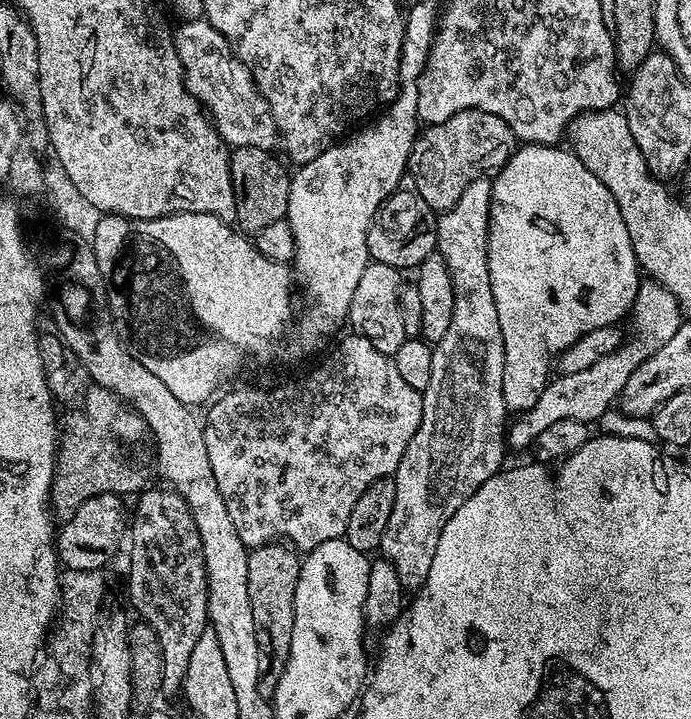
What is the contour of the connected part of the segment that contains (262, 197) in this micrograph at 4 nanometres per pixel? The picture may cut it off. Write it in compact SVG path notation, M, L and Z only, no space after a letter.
M258 146L232 148L230 152L230 182L236 199L235 223L248 234L258 233L262 226L270 226L270 222L278 222L288 215L290 172L280 165L279 155L272 155L276 154Z

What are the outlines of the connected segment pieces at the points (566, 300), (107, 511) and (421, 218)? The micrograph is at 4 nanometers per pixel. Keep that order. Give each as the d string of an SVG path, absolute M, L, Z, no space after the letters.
M551 144L517 147L504 167L495 173L488 219L488 265L490 290L494 290L494 306L498 306L498 326L502 326L504 343L502 398L512 414L532 409L550 379L548 367L551 364L553 367L554 358L576 344L582 334L619 325L619 320L629 315L642 283L642 269L636 263L618 202L582 166L575 152Z
M115 492L86 498L70 519L59 525L55 533L56 555L67 571L107 569L112 555L120 548L120 539L126 536L126 512L124 516L124 504L120 500L123 499Z
M401 186L380 204L366 234L369 257L375 263L394 266L398 270L415 270L431 252L436 251L437 213L426 206L426 198L411 186Z

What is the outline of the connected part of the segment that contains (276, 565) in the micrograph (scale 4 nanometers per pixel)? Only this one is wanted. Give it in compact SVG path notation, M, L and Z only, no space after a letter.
M284 542L263 544L248 553L250 610L254 610L254 630L258 634L260 689L269 698L276 693L278 678L282 678L290 654L290 634L294 634L294 594L301 563L297 549Z

